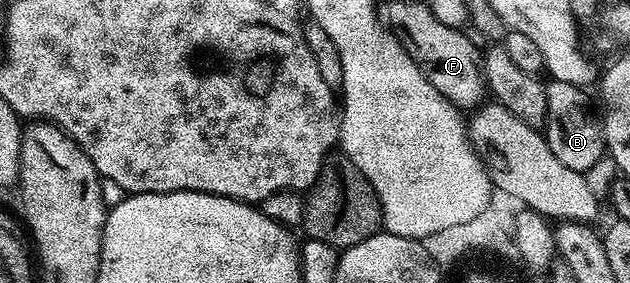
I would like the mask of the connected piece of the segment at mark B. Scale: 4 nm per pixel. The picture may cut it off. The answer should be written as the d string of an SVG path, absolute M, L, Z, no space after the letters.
M551 80L546 85L548 111L544 134L553 155L573 171L586 175L590 173L589 169L601 159L602 153L604 157L604 129L600 121L598 126L598 121L594 118L594 113L590 110L584 94L586 93L581 88L570 83Z

